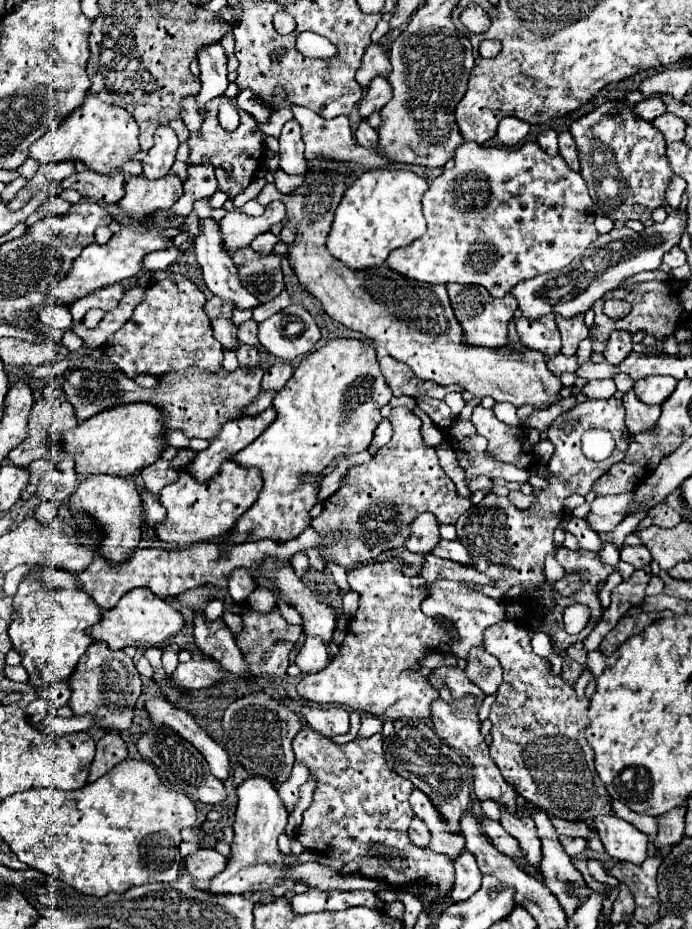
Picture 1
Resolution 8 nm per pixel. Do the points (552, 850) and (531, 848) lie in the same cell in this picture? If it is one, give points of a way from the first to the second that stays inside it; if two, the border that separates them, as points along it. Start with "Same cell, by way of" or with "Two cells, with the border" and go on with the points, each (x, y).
Two cells, with the border (532, 817), (533, 821), (535, 822), (535, 825), (537, 826), (538, 836), (542, 845), (542, 861), (540, 864), (540, 873)

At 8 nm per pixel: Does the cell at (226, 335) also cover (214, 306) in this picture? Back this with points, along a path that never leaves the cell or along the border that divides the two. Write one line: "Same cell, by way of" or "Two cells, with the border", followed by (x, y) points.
Two cells, with the border (211, 321), (215, 319), (220, 319), (222, 317), (224, 317), (225, 319), (232, 319)

